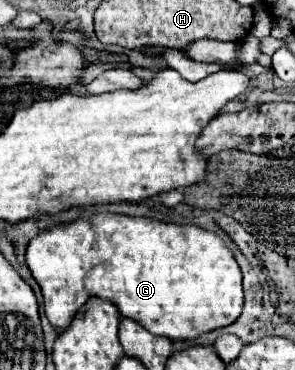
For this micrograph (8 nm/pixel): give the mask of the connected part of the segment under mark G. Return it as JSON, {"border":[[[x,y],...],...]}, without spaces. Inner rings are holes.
{"border":[[[102,211],[40,231],[40,235],[28,243],[26,263],[42,289],[46,317],[60,331],[70,325],[72,315],[76,315],[92,295],[110,299],[122,317],[136,319],[150,333],[168,339],[196,339],[206,331],[234,323],[242,313],[244,293],[240,265],[216,233],[198,225],[176,225],[150,217]]]}

